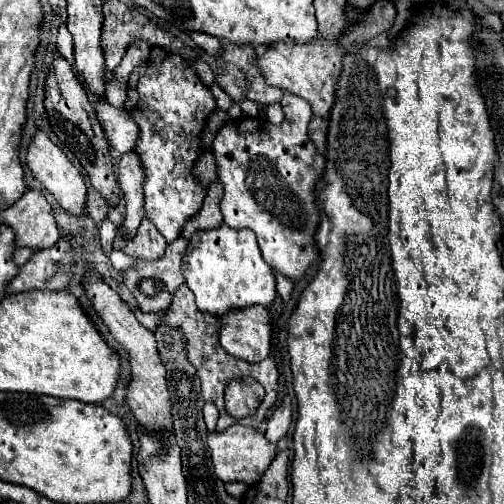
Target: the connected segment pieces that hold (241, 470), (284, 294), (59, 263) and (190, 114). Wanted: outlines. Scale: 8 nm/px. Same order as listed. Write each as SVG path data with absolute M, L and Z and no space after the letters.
M233 424L223 432L207 432L207 446L211 450L211 460L215 466L215 474L223 482L247 482L255 484L261 480L263 472L269 468L271 460L277 454L277 448L271 446L257 428Z
M275 270L275 280L277 280L277 292L279 292L279 296L287 302L287 300L291 298L293 280L291 280L291 278L287 278L287 276L283 276L283 274L281 274L281 272L277 272L277 270Z
M63 238L55 246L35 252L7 284L7 294L23 290L63 290L71 276L71 256L71 246Z
M169 54L161 64L141 64L129 76L129 98L125 108L135 118L141 136L135 152L145 170L145 216L155 222L167 242L181 234L181 226L201 210L205 190L193 178L191 168L199 152L199 134L205 118L215 110L215 98L201 84L191 64Z

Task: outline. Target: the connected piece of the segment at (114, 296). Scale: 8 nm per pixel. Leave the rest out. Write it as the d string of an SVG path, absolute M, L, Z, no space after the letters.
M87 266L87 274L83 278L83 288L91 302L93 312L103 320L103 324L107 326L113 340L129 354L131 380L127 386L127 396L125 396L127 406L131 408L131 412L135 414L139 424L143 424L143 428L167 434L167 430L173 428L171 406L169 406L171 402L169 402L169 392L167 392L167 382L165 382L165 368L159 362L153 334L137 322L137 318L133 316L129 306L119 298L119 294L107 282L103 282L101 274L93 266Z

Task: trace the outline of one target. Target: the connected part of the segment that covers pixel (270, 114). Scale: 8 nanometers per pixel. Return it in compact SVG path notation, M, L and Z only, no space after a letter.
M273 104L273 106L267 106L265 108L265 116L267 121L274 125L281 124L285 118L281 104Z

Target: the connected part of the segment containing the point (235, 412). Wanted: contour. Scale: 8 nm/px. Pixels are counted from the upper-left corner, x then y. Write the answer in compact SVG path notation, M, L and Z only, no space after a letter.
M243 378L243 380L231 380L225 390L225 406L227 412L235 418L245 418L253 414L263 400L263 386L255 382L253 378Z

